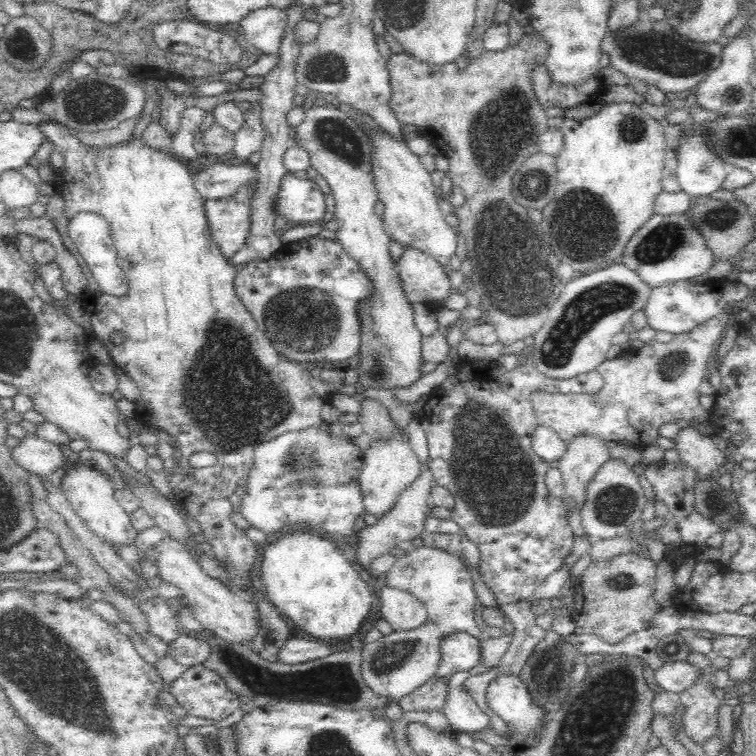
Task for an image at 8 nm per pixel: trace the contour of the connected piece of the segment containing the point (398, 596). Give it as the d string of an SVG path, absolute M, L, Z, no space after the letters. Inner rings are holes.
M383 586L378 600L381 614L394 632L406 632L420 628L428 618L426 605L412 594Z

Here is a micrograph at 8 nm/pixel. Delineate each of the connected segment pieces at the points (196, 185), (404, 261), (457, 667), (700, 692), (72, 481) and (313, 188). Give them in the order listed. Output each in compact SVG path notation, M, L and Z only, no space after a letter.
M224 162L210 165L191 176L193 188L204 198L218 198L233 194L246 180L257 182L256 170L244 164L228 165Z
M413 248L405 249L397 263L407 297L412 302L422 302L435 311L446 306L454 288L443 265Z
M460 633L449 636L441 644L442 660L436 677L446 678L456 672L470 671L482 664L481 640Z
M702 678L692 688L685 690L679 694L681 704L685 706L685 713L683 716L683 729L685 730L688 738L698 744L704 746L712 736L718 734L719 728L719 710L723 702L716 697L713 689L709 687L708 681L710 678Z
M74 461L72 468L68 469L67 475L63 478L61 490L68 499L74 513L88 526L91 534L100 541L102 545L112 549L116 553L118 546L132 546L138 534L132 518L121 504L114 498L114 483L108 478L107 474L97 468L78 467Z
M287 174L282 181L279 201L280 215L286 215L290 222L321 223L326 214L326 196L311 179L299 179Z

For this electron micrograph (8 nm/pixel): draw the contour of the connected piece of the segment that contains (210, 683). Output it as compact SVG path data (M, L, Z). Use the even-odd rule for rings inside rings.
M199 663L182 673L169 688L177 700L178 708L184 709L190 715L202 718L225 719L240 706L238 695L216 673Z

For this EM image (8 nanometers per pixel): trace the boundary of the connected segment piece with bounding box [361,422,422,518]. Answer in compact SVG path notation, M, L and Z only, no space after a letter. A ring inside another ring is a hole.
M394 422L393 430L386 437L370 440L364 459L364 472L361 476L364 502L367 512L380 518L386 510L390 510L390 506L394 506L398 494L418 478L422 464L410 446L409 434Z

